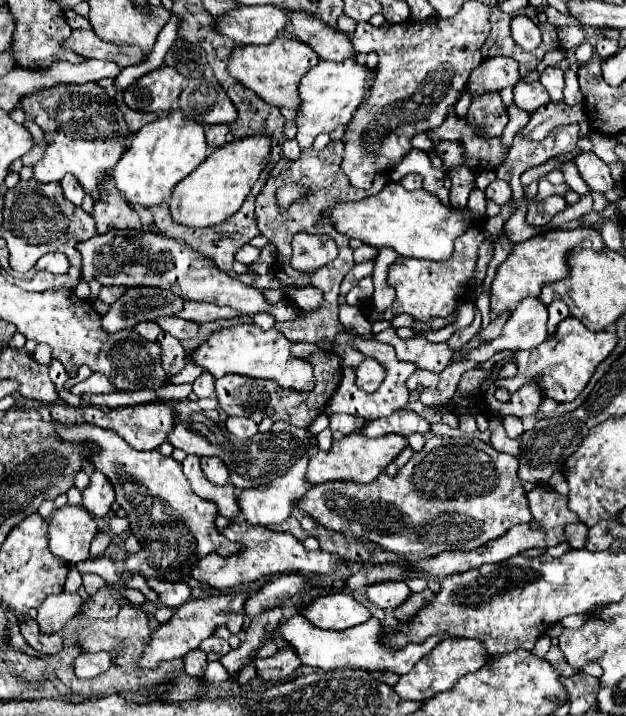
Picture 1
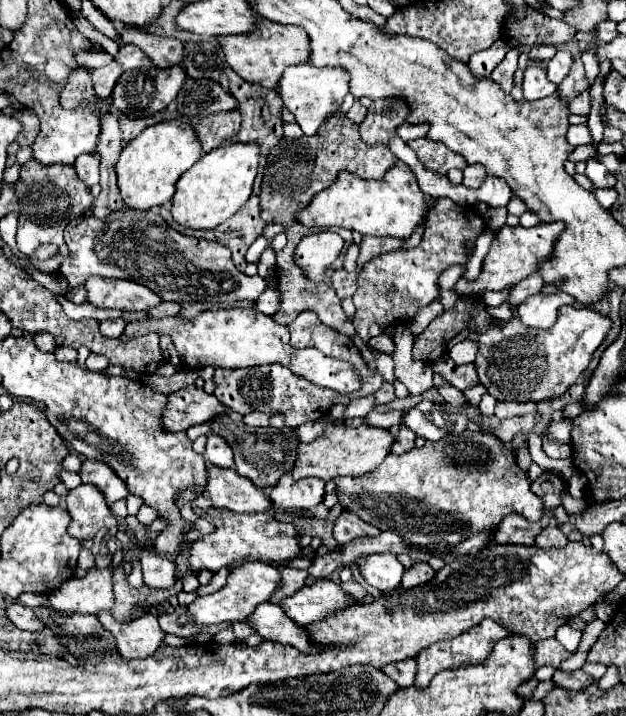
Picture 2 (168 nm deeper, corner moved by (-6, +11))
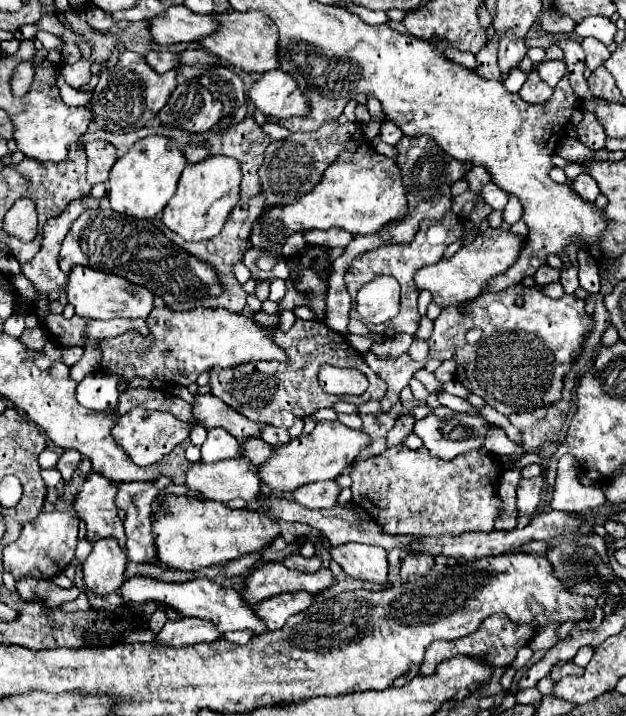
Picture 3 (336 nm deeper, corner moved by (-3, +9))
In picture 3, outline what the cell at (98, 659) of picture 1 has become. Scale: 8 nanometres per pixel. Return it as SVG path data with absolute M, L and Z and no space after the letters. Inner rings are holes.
M179 618L169 620L163 630L157 634L155 642L163 642L165 646L189 646L199 642L215 642L219 638L219 630L213 622L201 618Z

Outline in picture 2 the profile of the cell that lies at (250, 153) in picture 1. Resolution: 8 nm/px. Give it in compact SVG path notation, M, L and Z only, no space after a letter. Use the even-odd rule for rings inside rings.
M228 142L208 154L204 154L188 172L184 172L176 184L172 198L172 218L188 228L216 228L232 214L236 214L252 194L252 184L258 172L260 146L256 142Z

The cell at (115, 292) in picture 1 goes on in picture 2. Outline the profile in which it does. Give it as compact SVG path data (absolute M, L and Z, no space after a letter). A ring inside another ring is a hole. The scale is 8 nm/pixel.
M94 276L84 286L88 290L88 302L100 308L148 310L162 302L152 290L132 280L102 280Z

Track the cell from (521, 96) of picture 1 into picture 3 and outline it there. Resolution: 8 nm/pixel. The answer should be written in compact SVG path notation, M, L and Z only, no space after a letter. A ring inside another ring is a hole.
M535 70L529 74L529 80L527 80L527 82L523 84L523 88L519 90L521 100L525 100L525 102L529 102L529 104L543 104L543 102L547 102L547 100L551 98L551 94L553 94L553 88L547 86L547 84L539 78L539 74L535 74Z

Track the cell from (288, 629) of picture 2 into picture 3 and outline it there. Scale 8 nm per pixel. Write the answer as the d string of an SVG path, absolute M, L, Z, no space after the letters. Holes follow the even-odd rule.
M133 576L123 586L119 588L119 594L125 602L135 602L135 604L145 604L145 602L155 602L167 608L173 608L181 616L195 616L195 618L207 618L219 626L219 632L233 632L233 630L245 630L251 628L255 634L267 632L263 622L251 614L247 606L243 606L241 594L233 588L219 586L207 578L197 578L197 580L187 580L187 582L161 582L149 576Z

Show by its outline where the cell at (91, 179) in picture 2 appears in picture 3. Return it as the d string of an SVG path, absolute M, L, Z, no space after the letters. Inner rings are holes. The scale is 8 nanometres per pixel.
M91 140L85 144L87 152L87 180L91 184L107 182L111 166L117 160L117 148L105 140Z

